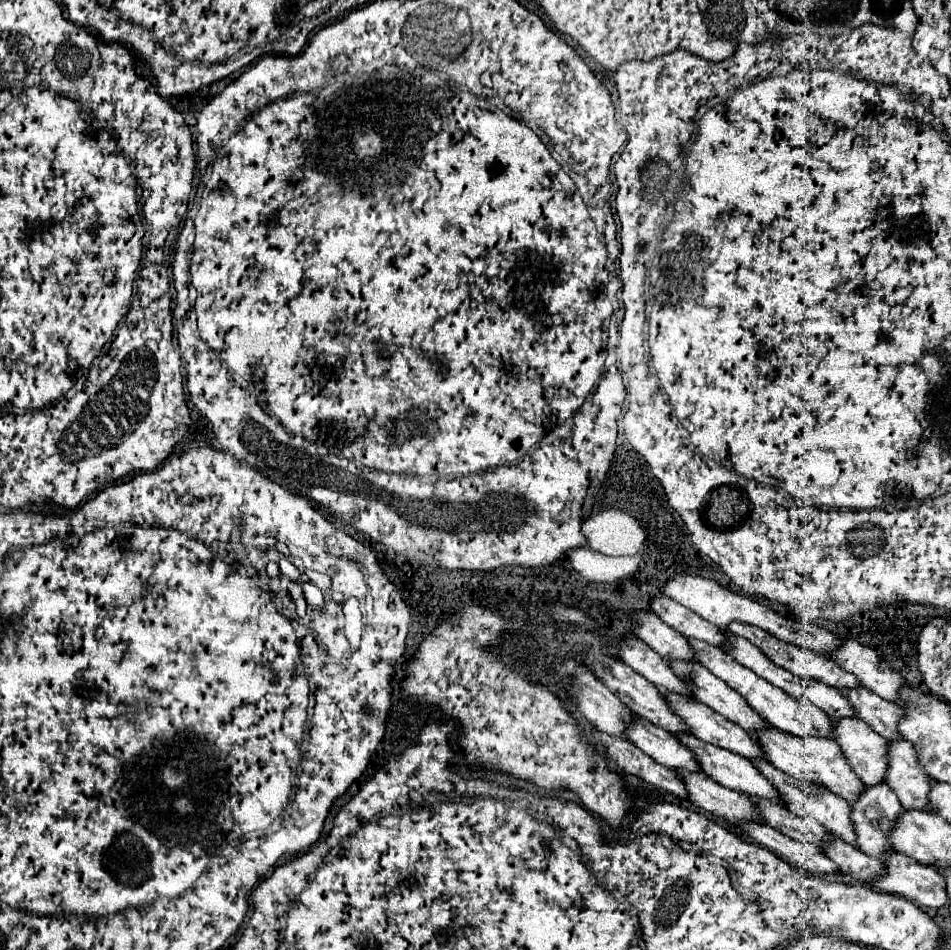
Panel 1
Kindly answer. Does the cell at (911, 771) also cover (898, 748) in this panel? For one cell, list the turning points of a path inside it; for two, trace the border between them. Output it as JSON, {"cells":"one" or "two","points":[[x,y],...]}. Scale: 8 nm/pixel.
{"cells":"one","points":[[906,772]]}

